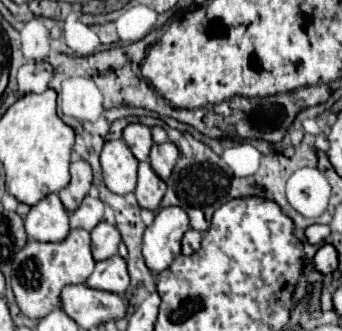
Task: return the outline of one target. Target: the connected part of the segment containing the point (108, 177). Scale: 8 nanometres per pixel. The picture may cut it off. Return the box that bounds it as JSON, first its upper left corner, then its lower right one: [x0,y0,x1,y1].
[101,140,137,194]

